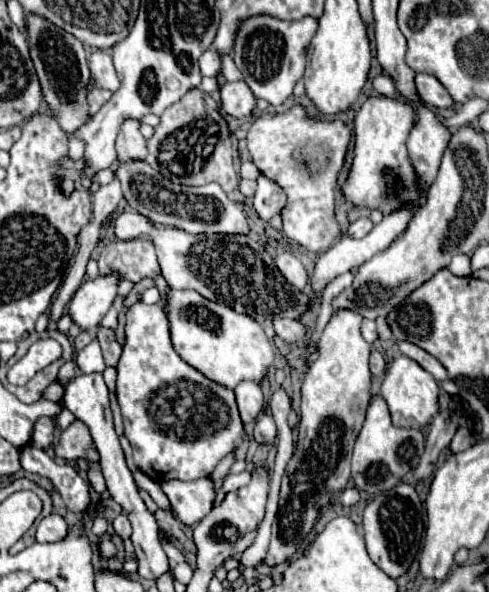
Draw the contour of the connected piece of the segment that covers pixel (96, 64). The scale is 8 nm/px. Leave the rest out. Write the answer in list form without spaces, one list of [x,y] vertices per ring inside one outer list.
[[[93,51],[91,53],[91,75],[97,81],[97,87],[113,91],[113,93],[119,89],[119,79],[115,75],[109,51]]]

